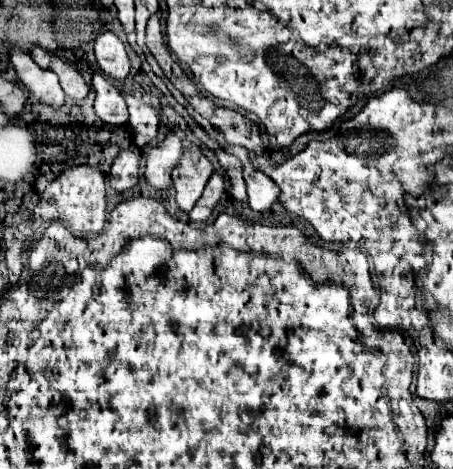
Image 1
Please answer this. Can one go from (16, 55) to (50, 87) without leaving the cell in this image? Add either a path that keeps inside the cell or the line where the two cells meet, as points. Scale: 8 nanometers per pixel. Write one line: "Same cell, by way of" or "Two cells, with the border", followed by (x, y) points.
Same cell, by way of (34, 72)

